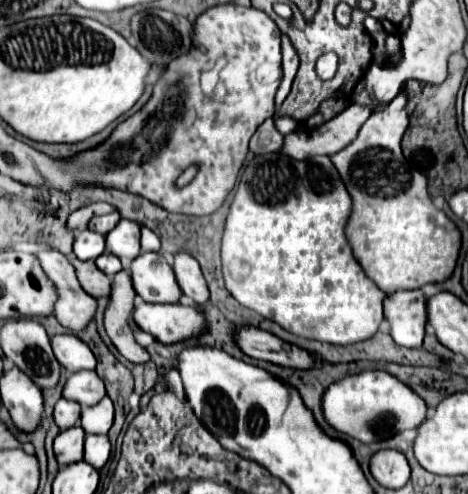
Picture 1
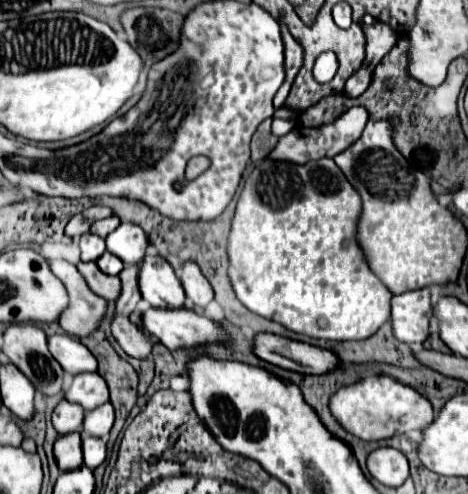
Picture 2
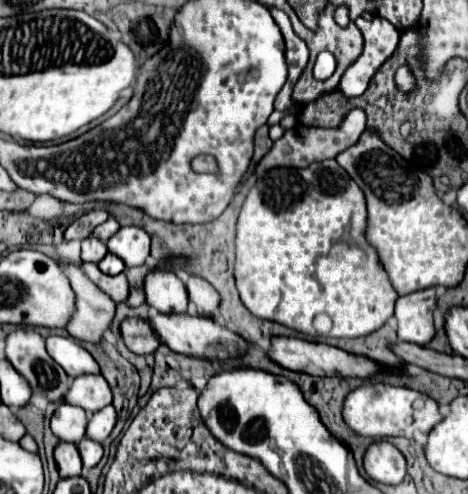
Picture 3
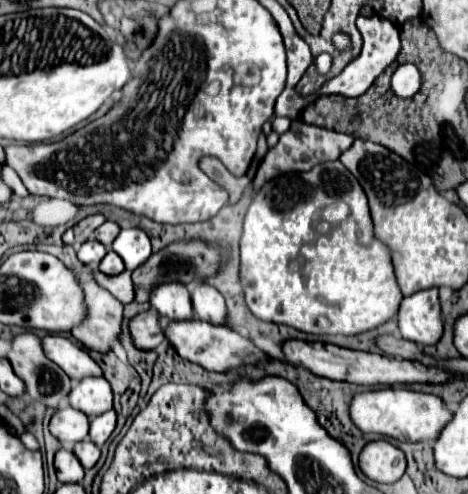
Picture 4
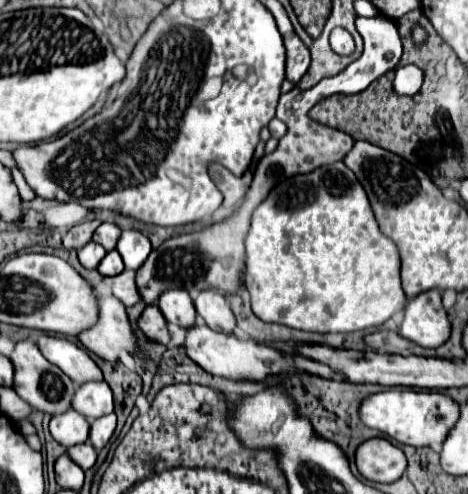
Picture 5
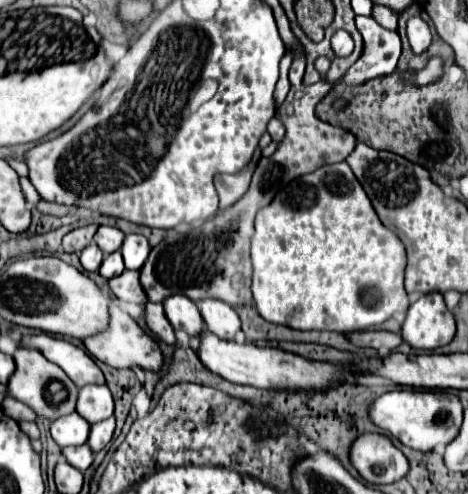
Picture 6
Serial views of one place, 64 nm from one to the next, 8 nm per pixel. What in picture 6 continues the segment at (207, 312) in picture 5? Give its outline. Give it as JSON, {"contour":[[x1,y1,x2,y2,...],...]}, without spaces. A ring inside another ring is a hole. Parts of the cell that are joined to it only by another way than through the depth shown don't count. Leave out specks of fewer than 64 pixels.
{"contour":[[204,298,196,304,208,330,212,330,216,336,224,340,234,340,236,332,240,330,240,318,230,304,224,304,216,298]]}

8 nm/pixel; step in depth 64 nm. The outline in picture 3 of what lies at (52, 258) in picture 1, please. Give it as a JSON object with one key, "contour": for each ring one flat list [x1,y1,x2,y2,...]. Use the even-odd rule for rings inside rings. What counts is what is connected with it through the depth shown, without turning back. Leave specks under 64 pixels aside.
{"contour":[[60,266,76,296,76,310,66,324,68,334,86,342,100,342,104,330,108,330,112,322,116,304,104,292,100,292,78,266]]}

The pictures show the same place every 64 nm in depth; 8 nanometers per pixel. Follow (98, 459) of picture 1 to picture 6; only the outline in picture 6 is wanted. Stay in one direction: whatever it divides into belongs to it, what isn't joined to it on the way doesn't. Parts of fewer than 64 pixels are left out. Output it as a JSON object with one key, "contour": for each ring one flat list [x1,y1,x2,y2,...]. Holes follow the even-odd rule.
{"contour":[[88,444,62,448,62,454,64,454,64,458,66,458,74,468,78,468,80,472,86,472,86,470,90,468,90,464,94,462,94,454,92,454,92,450,90,450]]}

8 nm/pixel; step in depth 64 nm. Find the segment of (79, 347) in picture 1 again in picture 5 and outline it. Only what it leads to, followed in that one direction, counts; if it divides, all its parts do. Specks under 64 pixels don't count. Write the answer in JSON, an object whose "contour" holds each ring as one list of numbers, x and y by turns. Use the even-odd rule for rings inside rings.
{"contour":[[44,334,36,340,36,344,42,350,42,354,52,364,60,366,62,372,68,374,70,380,76,382,78,386,84,382,90,382,90,380,102,380,102,370,88,356,88,352,84,352,82,348,78,348,70,340]]}

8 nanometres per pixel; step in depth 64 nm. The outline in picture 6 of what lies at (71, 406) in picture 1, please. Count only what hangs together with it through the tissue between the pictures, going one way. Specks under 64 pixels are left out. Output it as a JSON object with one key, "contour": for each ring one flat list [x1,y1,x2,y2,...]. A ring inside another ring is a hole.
{"contour":[[76,412,62,416,50,424,50,434,58,446,80,446,86,444,90,424]]}

